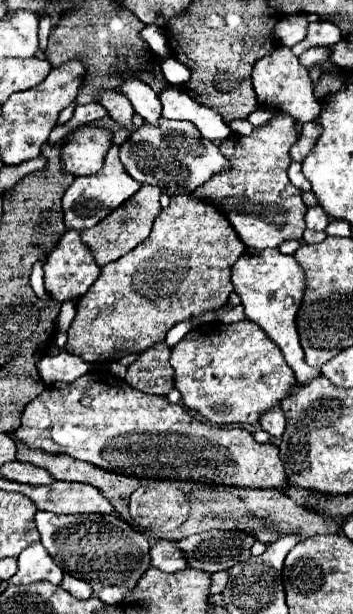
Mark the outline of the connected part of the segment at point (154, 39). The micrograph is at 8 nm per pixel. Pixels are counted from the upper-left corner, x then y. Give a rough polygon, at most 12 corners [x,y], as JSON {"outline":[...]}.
{"outline":[[144,27],[142,37],[154,55],[168,55],[168,39],[160,27]]}

